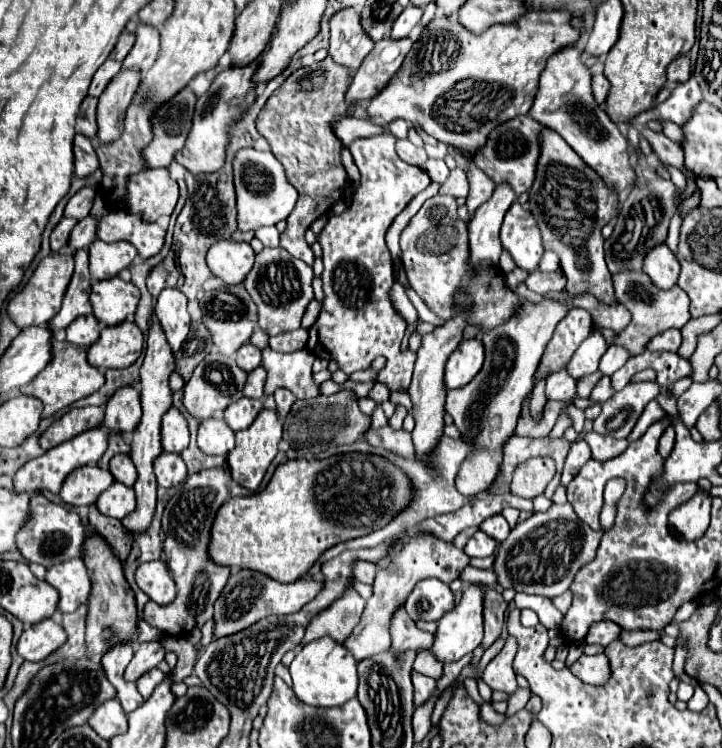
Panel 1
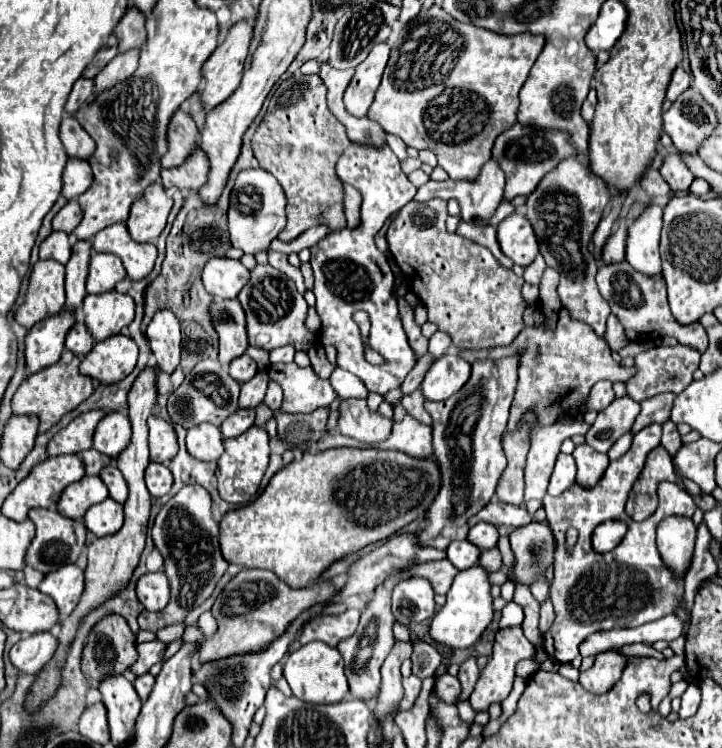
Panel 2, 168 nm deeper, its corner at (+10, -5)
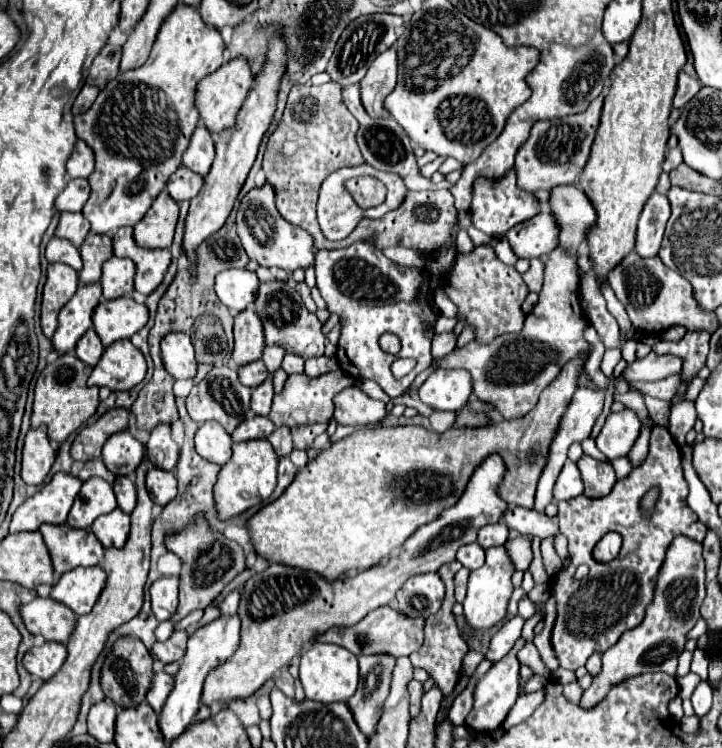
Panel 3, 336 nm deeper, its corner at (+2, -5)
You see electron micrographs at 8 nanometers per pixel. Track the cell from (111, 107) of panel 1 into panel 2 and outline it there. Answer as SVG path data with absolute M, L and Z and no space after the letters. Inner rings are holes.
M131 50L125 54L117 54L95 78L95 96L97 92L103 92L105 88L113 88L113 84L119 84L123 80L127 80L129 76L133 76L133 72L137 70L137 60L139 60L139 52Z

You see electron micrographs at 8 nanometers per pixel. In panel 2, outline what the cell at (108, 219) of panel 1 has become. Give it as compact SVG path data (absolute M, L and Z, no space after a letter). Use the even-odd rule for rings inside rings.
M123 222L111 224L105 230L97 232L97 236L93 238L93 250L95 252L111 252L111 254L119 256L127 270L127 276L131 280L145 278L153 270L153 264L157 258L155 244L135 242L129 236L127 226Z

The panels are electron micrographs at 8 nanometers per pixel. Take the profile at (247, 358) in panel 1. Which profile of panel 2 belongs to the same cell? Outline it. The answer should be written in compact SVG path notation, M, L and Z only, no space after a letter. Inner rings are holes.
M241 354L237 360L233 360L231 364L229 364L229 374L231 374L231 378L235 378L237 382L247 382L247 380L251 380L253 376L255 376L255 372L257 372L257 364L247 356L247 354Z

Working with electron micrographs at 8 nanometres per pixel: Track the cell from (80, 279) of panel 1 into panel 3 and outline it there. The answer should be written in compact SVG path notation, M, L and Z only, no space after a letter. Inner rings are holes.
M89 234L79 248L83 258L83 270L79 272L81 284L95 284L101 278L101 266L113 256L109 234Z

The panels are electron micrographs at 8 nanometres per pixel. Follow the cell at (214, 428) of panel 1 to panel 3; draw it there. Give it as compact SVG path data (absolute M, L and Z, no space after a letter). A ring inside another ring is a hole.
M205 422L195 434L195 448L205 460L223 466L231 458L231 436L217 422Z

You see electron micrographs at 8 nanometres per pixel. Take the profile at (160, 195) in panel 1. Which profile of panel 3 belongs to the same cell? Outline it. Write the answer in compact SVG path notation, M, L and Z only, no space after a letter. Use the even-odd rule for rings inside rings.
M163 190L153 202L151 210L133 226L135 242L141 248L169 248L179 216L177 202Z

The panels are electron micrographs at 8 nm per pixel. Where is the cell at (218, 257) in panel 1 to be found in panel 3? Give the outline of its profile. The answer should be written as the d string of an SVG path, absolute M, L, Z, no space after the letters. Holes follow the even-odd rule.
M225 270L217 276L215 280L215 292L219 296L219 300L233 312L243 312L257 294L259 288L259 280L255 276L255 272L249 270Z

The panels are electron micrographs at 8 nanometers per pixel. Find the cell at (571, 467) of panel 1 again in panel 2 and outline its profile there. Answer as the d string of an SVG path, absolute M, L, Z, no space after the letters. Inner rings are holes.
M559 454L547 492L551 496L557 496L563 490L567 490L575 482L575 472L577 472L577 466L575 466L573 456L571 454Z

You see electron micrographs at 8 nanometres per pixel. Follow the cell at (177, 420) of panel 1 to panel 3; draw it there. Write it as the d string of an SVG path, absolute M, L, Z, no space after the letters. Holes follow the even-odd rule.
M159 424L151 430L151 436L145 444L147 458L163 470L171 470L179 460L179 446L171 438L171 426Z

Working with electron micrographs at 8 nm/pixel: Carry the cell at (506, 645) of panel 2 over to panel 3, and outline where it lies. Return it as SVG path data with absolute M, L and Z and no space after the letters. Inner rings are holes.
M519 638L517 644L513 646L513 650L507 652L507 656L503 656L499 662L495 662L491 666L491 670L479 678L479 682L475 684L475 690L473 690L473 710L469 712L467 720L465 720L465 726L471 728L473 732L493 732L497 730L503 720L507 718L511 706L515 704L517 696L519 696L519 660L517 660L517 652L523 648L525 640Z

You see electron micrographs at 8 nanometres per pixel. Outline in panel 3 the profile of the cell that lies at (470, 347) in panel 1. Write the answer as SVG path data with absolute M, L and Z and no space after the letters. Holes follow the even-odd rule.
M435 370L417 394L433 410L459 412L471 396L471 376L465 370Z

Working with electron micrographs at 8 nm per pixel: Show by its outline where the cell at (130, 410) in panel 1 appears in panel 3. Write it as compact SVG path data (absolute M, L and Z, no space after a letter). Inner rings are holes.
M129 430L113 434L103 446L103 464L115 476L133 474L145 458L145 446L137 442Z

